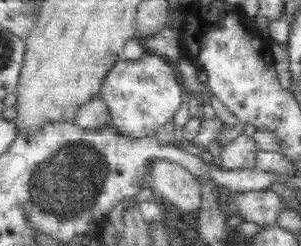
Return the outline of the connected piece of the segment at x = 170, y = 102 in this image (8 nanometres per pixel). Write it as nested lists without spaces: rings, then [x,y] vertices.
[[[142,54],[136,60],[121,58],[116,66],[110,70],[110,74],[104,80],[104,86],[99,94],[102,100],[108,103],[111,110],[111,119],[117,127],[117,131],[123,135],[129,135],[131,138],[139,139],[145,136],[155,136],[158,128],[172,120],[175,111],[181,104],[181,90],[176,82],[176,70],[173,66],[167,64],[158,55]]]

